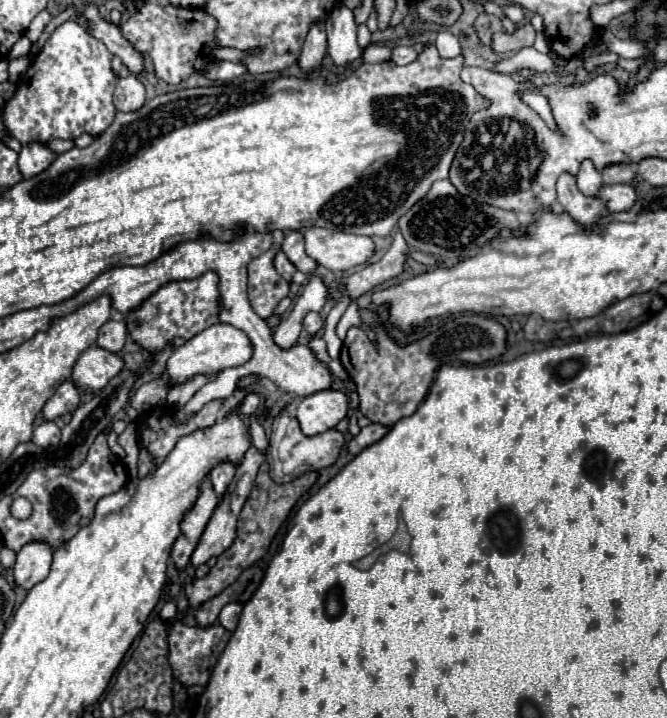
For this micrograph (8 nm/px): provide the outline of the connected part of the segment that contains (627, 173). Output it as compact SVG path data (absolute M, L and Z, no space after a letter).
M612 164L602 170L604 184L630 184L634 174L634 168L628 164Z

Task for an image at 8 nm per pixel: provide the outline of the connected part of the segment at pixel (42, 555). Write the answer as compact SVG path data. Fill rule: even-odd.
M44 542L26 544L14 564L14 582L16 586L30 590L46 578L52 564L52 548Z

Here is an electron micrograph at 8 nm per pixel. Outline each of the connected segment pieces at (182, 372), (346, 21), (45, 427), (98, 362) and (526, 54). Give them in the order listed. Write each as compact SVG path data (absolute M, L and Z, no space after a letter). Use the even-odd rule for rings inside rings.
M214 324L214 326L202 330L192 340L188 340L186 344L182 344L180 348L174 350L162 378L166 382L170 382L172 386L176 386L176 384L186 382L188 378L192 378L196 374L222 372L226 368L242 366L252 358L252 352L254 352L254 346L252 346L252 342L250 342L250 338L248 338L248 334L244 330L238 330L238 328L230 326L230 324Z
M338 4L330 18L326 20L326 32L328 32L328 54L334 60L334 64L344 66L356 58L360 58L362 50L356 42L356 20L354 12L346 8L344 4Z
M46 420L46 422L42 422L42 424L34 430L32 442L34 442L36 446L42 446L42 448L46 448L46 446L56 446L56 444L60 442L60 428L58 428L54 422Z
M90 346L76 362L70 380L74 380L82 390L96 392L102 390L110 378L114 378L124 368L124 360L100 346Z
M530 46L530 48L522 48L520 52L516 52L516 56L512 56L510 60L500 60L494 66L494 70L498 70L498 72L514 72L518 68L530 68L530 70L544 72L544 70L562 68L562 66L566 66L564 58L560 58L560 62L554 62L548 54L540 54L538 50L534 50Z

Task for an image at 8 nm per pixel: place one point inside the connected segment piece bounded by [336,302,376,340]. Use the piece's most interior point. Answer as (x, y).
(351, 317)

